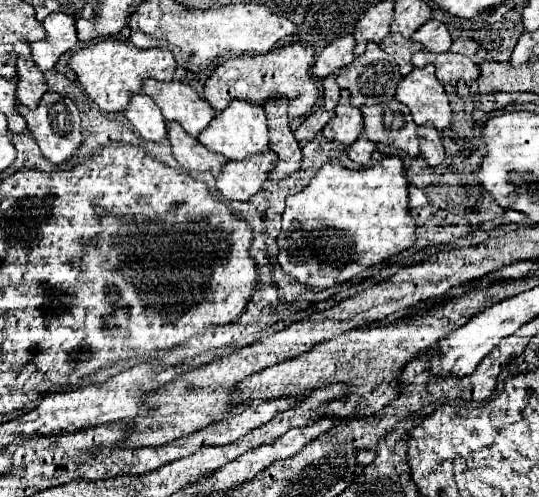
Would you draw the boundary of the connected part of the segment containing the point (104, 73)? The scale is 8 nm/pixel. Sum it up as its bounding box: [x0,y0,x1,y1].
[69,38,175,112]

